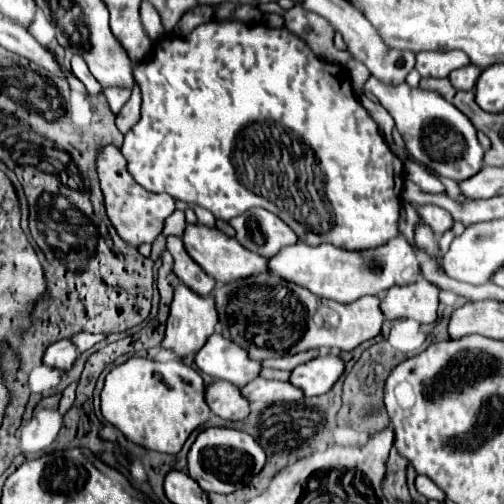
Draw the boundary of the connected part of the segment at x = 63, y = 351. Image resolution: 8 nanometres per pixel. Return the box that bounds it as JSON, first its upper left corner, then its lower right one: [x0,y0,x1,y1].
[42,340,78,372]

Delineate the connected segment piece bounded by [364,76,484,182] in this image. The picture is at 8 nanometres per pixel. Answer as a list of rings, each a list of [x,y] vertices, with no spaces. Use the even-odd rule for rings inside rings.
[[[372,76],[364,84],[364,92],[372,92],[392,114],[396,128],[414,160],[430,166],[440,176],[454,178],[458,182],[474,176],[484,166],[484,150],[478,142],[478,130],[458,108],[452,108],[452,104],[436,92],[410,88],[406,84],[386,86]]]

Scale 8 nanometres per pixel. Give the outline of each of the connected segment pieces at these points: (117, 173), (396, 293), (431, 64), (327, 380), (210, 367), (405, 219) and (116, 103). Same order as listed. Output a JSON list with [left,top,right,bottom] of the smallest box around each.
[[98,146,174,246],[380,278,440,324],[416,50,468,78],[290,354,344,396],[196,334,262,388],[400,204,416,246],[104,88,132,114]]

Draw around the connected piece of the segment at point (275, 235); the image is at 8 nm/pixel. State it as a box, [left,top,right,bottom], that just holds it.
[230,208,296,256]

